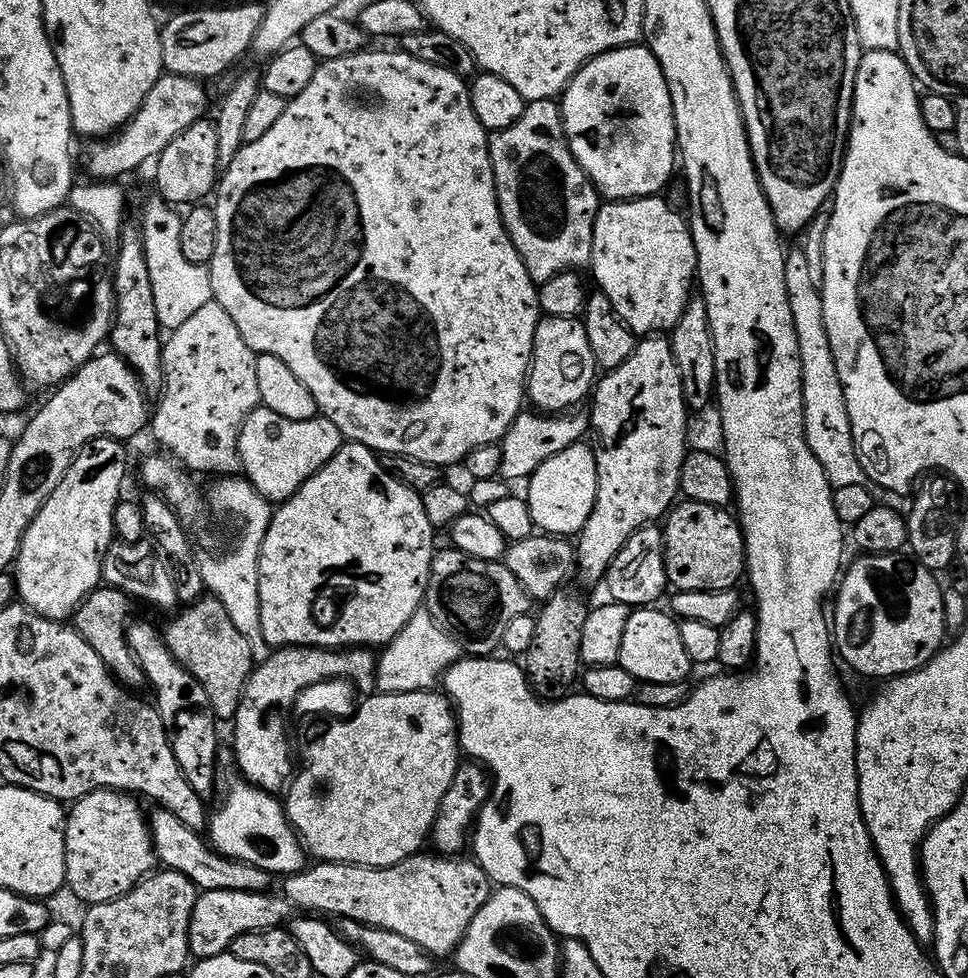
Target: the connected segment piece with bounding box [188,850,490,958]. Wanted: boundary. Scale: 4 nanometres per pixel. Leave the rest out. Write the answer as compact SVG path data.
M421 850L416 853L415 856L407 856L402 862L398 862L394 866L386 866L385 868L371 868L370 866L366 866L365 864L341 864L339 862L316 862L313 863L313 868L311 866L305 867L303 870L299 872L291 873L287 877L288 880L284 884L284 896L275 896L275 891L269 890L266 892L247 892L246 890L210 890L209 892L200 892L197 900L194 902L193 913L190 914L190 922L189 922L189 940L188 940L188 951L191 953L193 957L203 958L206 956L218 956L221 952L228 951L228 947L230 946L230 942L234 942L234 938L238 938L238 934L246 934L247 932L253 932L254 930L258 930L259 928L275 928L277 926L283 925L285 923L284 919L287 918L288 915L291 914L292 908L305 908L305 913L308 914L323 914L325 917L333 918L332 916L336 916L335 918L343 918L346 920L357 920L358 922L362 922L363 924L373 924L374 926L378 926L379 928L385 928L386 930L394 930L394 934L402 934L402 938L410 938L410 942L418 942L418 946L424 949L425 952L428 953L429 956L433 958L439 958L439 956L444 956L447 954L455 953L456 948L460 944L461 938L466 934L466 926L470 926L470 918L474 918L474 914L478 914L478 910L482 906L482 902L486 902L486 898L488 897L490 891L490 881L488 876L481 870L479 864L476 863L475 859L467 858L468 860L460 860L464 858L457 858L452 854L431 854L432 856L427 856L427 851Z

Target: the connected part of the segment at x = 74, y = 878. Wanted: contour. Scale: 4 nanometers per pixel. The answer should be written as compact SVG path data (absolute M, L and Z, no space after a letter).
M99 788L78 798L67 809L64 879L67 891L85 900L85 905L104 903L126 894L157 867L146 812L140 809L139 802L135 795L114 788Z

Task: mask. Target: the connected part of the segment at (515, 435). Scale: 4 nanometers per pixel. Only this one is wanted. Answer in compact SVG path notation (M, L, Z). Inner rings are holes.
M521 410L510 422L504 437L498 442L502 450L500 476L509 482L527 481L546 458L554 458L558 450L566 450L566 446L574 446L585 439L584 431L590 428L590 416L587 411L565 410L563 412L541 412L539 410Z

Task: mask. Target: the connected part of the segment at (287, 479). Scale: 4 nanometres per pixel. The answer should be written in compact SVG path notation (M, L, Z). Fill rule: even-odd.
M258 406L242 422L238 434L238 454L242 475L265 496L269 502L283 502L314 475L340 448L342 437L338 426L317 414L308 420L282 418L274 410Z

